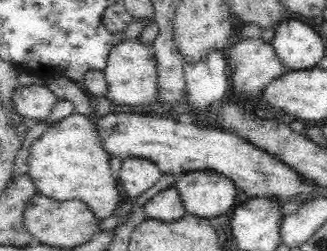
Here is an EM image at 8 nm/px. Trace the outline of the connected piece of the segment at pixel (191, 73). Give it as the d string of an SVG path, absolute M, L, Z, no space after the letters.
M209 52L207 60L199 64L185 64L186 94L193 107L203 110L217 102L228 91L228 63L224 52Z

